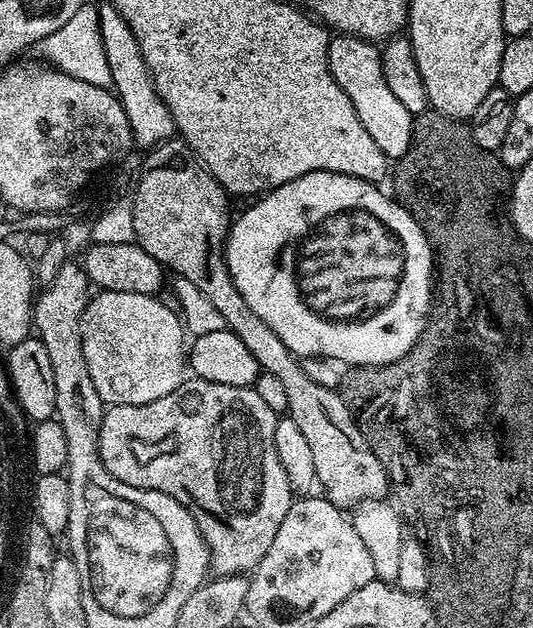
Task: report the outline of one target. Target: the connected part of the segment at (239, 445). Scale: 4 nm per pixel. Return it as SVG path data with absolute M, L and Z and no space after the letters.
M184 378L173 393L149 401L149 405L111 405L103 412L99 430L99 456L109 473L125 485L146 491L160 491L189 509L201 537L211 550L210 570L216 576L250 573L269 553L285 513L289 513L293 492L289 477L277 457L275 425L277 413L257 397L254 386L238 387Z

